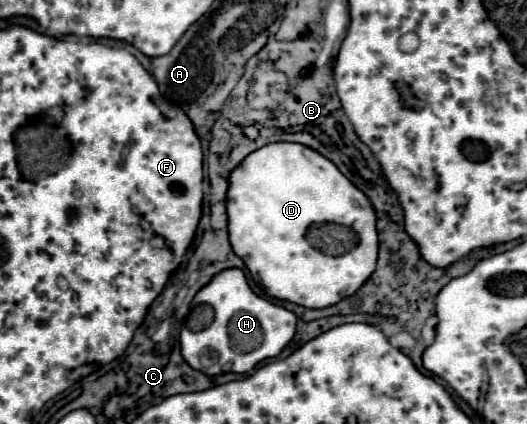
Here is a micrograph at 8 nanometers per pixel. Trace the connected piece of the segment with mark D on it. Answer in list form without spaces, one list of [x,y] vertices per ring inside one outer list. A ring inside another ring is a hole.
[[[272,142],[266,144],[254,152],[250,152],[230,174],[228,178],[228,194],[226,194],[226,214],[228,214],[228,236],[234,254],[246,264],[250,270],[250,276],[256,284],[260,284],[268,296],[278,300],[290,300],[294,304],[306,306],[306,308],[326,308],[336,302],[340,302],[346,296],[352,296],[364,280],[374,272],[376,268],[376,252],[378,252],[378,240],[376,240],[376,216],[372,216],[372,204],[368,204],[368,198],[322,154],[316,150],[296,144],[296,142]]]

